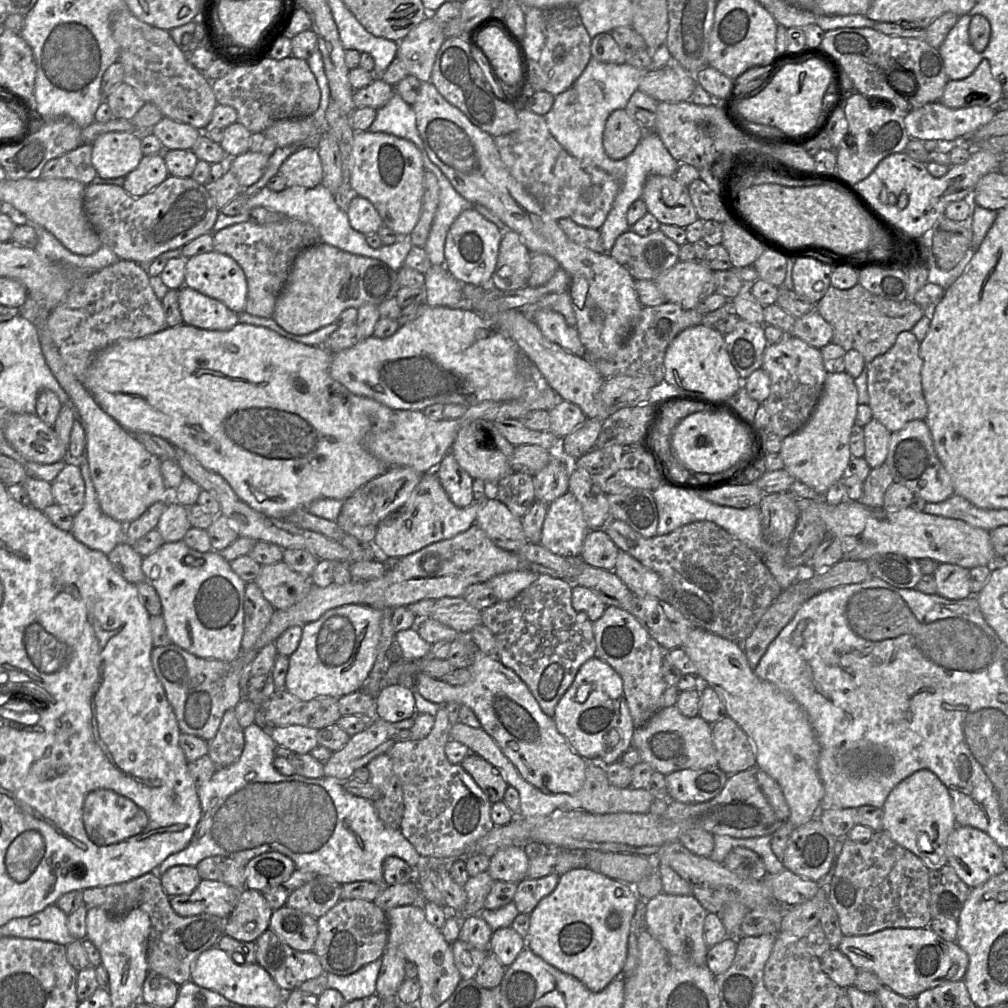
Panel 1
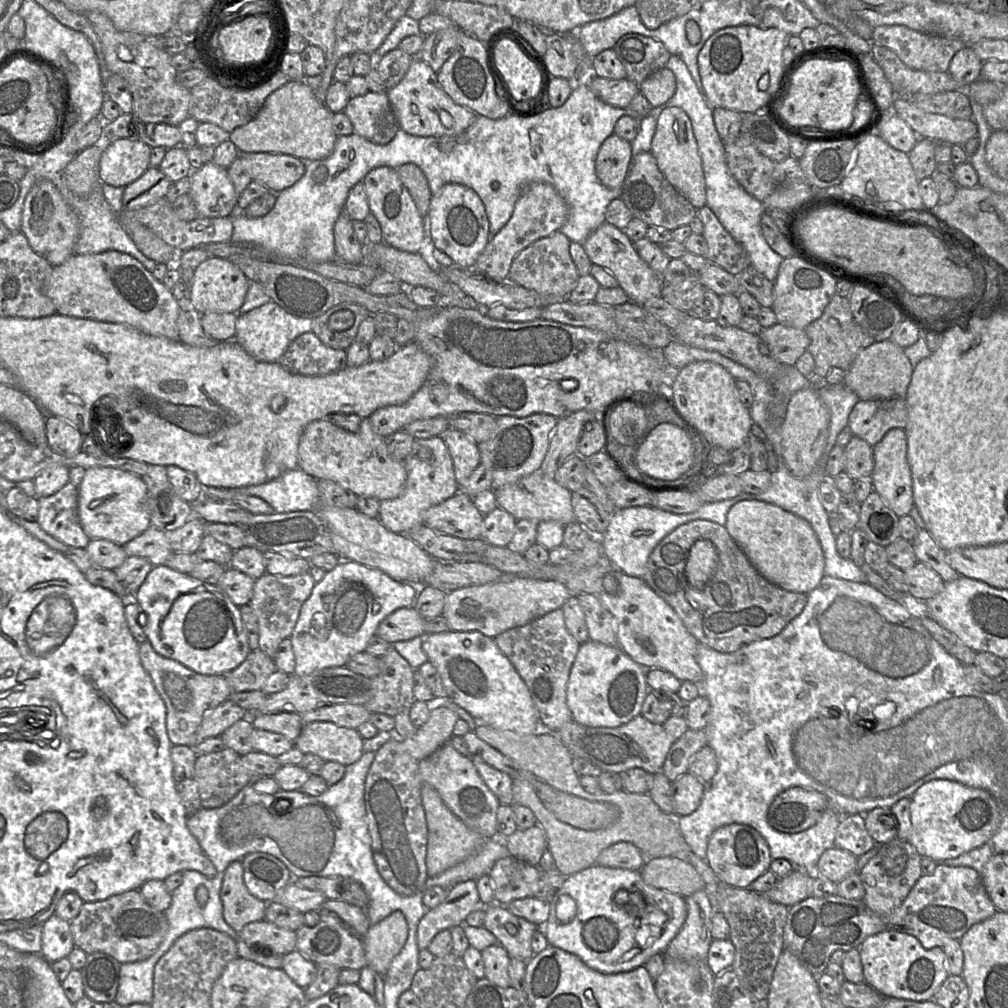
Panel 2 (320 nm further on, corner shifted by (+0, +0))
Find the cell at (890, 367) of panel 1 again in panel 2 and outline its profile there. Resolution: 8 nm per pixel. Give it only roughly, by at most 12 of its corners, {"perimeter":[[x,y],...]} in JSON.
{"perimeter":[[904,398],[859,400],[848,418],[853,436],[874,447],[905,427]]}

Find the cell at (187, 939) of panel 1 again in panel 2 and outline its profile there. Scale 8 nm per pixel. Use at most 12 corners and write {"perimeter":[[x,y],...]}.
{"perimeter":[[139,890],[84,902],[76,947],[121,964],[149,958],[169,928]]}

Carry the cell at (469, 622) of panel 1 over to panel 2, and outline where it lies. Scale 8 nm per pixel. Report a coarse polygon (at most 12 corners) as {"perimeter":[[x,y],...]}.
{"perimeter":[[413,607],[401,608],[378,626],[376,636],[393,644],[425,636]]}

